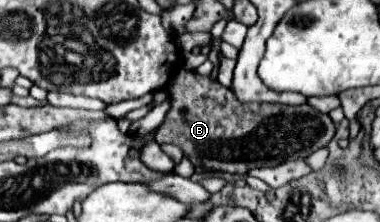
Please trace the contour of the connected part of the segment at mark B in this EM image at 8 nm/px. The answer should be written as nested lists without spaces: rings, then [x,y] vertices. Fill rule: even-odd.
[[[180,70],[170,88],[178,88],[178,96],[172,100],[172,108],[156,132],[158,144],[176,144],[192,160],[194,166],[206,166],[226,174],[246,174],[252,168],[278,166],[288,160],[306,158],[318,148],[324,148],[336,134],[336,126],[328,114],[318,112],[310,104],[302,106],[282,106],[282,104],[246,104],[236,100],[230,88],[224,88],[220,82],[212,82],[210,76],[200,76],[190,70]]]

